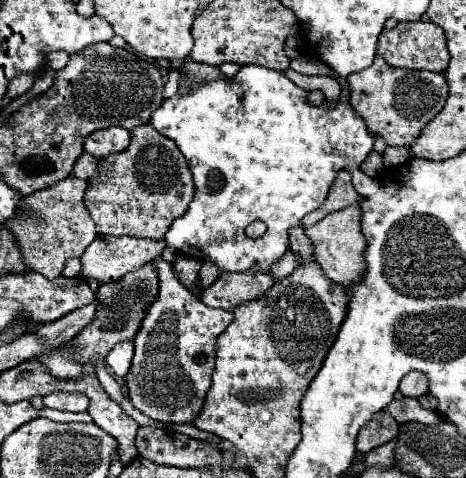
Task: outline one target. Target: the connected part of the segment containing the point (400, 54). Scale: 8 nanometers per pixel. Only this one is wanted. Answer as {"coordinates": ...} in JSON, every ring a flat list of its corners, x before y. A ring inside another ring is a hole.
{"coordinates":[[422,20,400,22,396,28,384,30,378,38,378,56,382,56,394,68,430,70,430,72,446,72,450,62,444,30,432,22,422,22]]}

